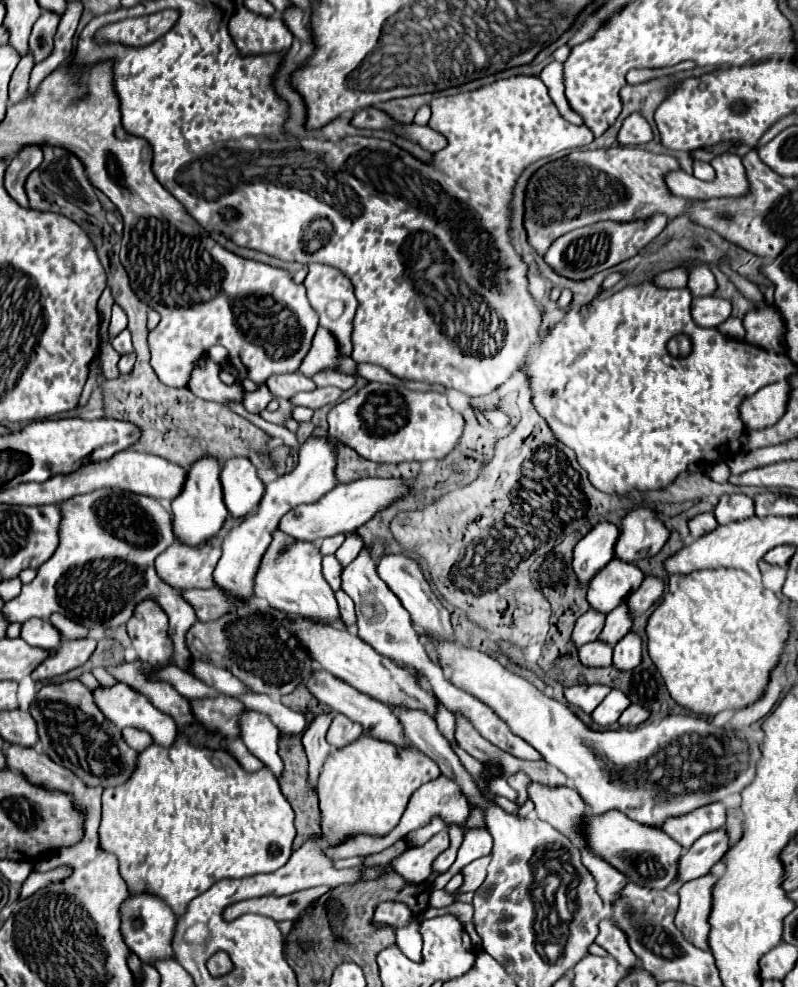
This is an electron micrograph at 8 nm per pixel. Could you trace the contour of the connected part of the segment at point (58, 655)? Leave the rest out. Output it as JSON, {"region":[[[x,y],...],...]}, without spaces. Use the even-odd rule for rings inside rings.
{"region":[[[80,638],[80,640],[62,640],[58,648],[50,652],[50,656],[32,672],[34,680],[50,680],[60,676],[76,666],[82,666],[96,648],[94,638]]]}

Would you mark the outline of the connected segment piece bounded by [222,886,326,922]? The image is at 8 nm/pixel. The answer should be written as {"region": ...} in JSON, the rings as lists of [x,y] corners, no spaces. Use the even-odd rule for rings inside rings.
{"region":[[[316,886],[300,892],[292,892],[288,896],[260,896],[260,898],[248,898],[236,904],[226,906],[224,920],[236,920],[242,914],[262,914],[276,922],[290,920],[294,922],[302,910],[306,910],[306,904],[312,904],[326,892],[326,886]]]}

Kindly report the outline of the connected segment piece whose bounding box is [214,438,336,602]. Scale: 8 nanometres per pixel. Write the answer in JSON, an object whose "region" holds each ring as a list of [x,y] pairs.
{"region":[[[308,438],[302,448],[300,448],[300,460],[296,468],[278,480],[266,484],[266,492],[260,500],[258,512],[254,516],[248,516],[242,524],[234,526],[230,534],[224,538],[222,546],[222,558],[214,570],[214,584],[226,592],[228,596],[236,600],[248,602],[252,598],[252,586],[254,586],[254,576],[258,572],[262,556],[266,552],[266,544],[270,544],[270,532],[278,528],[278,522],[284,514],[288,514],[292,508],[300,504],[310,504],[316,502],[326,490],[336,486],[336,476],[334,476],[334,446],[328,442],[328,438]]]}

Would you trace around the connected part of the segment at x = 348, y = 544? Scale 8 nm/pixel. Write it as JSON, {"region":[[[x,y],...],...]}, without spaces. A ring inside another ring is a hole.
{"region":[[[350,532],[350,534],[346,534],[346,540],[344,540],[344,544],[338,548],[338,552],[336,552],[336,558],[340,560],[340,564],[342,566],[346,566],[346,564],[350,564],[356,556],[358,556],[358,552],[362,550],[362,536],[360,534],[356,534],[356,532]]]}

